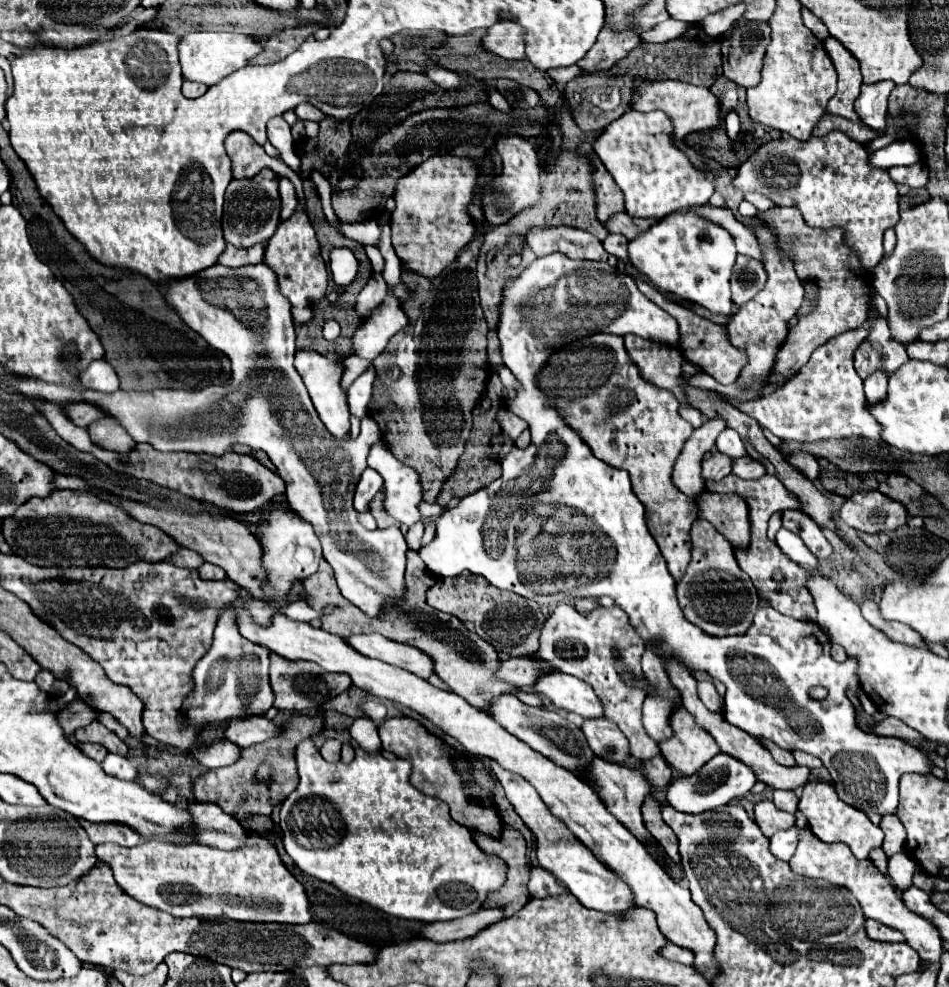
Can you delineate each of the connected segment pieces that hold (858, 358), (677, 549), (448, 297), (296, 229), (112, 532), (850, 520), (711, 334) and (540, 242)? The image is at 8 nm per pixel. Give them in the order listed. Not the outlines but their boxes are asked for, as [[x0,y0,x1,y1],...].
[[855,315,909,379],[537,345,699,581],[371,215,487,503],[263,207,327,325],[3,491,179,567],[839,491,907,533],[637,281,747,385],[527,225,617,265]]

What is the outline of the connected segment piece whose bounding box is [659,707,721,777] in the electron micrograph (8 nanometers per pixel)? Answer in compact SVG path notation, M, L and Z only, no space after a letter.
M679 707L675 717L671 717L671 727L675 729L675 737L671 737L671 741L663 741L659 749L663 757L667 757L669 765L687 777L695 775L721 751L719 745L715 745L715 739L701 731L683 707Z

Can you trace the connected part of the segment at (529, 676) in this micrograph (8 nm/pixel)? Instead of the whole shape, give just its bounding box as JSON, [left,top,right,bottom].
[495,657,555,689]

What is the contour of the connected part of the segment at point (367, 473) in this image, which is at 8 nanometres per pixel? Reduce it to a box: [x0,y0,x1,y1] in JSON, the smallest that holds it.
[355,467,383,511]

